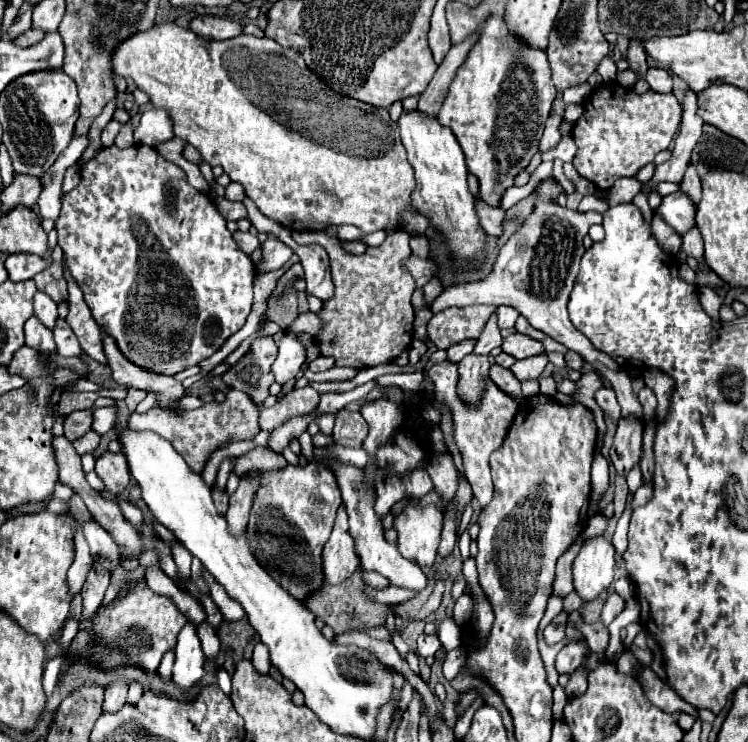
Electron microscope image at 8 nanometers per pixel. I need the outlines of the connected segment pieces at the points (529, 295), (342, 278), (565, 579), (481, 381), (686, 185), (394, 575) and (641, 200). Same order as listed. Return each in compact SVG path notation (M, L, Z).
M542 201L534 203L532 215L528 215L522 227L514 235L510 235L510 239L502 245L496 265L488 275L488 279L466 285L454 285L442 291L432 303L432 313L444 311L448 307L466 307L466 305L518 307L518 313L526 317L532 327L550 335L564 347L578 351L588 363L594 365L594 369L602 371L602 375L612 383L612 389L616 391L618 403L622 407L622 417L626 419L634 417L642 421L642 405L638 403L638 397L632 391L630 375L624 369L620 369L616 361L610 359L606 353L596 351L594 345L570 323L566 311L566 303L580 269L580 259L584 255L582 239L588 233L590 225L594 223L602 223L602 215L596 211L578 213L566 207L558 207L554 203L542 203Z
M292 231L293 239L299 245L319 244L326 249L330 259L330 269L334 273L336 293L334 299L324 303L324 309L318 313L318 317L324 321L324 329L318 337L318 349L322 355L332 355L336 359L336 365L348 365L354 369L372 367L380 363L394 361L412 341L412 321L414 321L414 309L410 303L410 297L414 293L414 279L412 275L402 267L400 261L404 261L410 255L410 235L404 231L394 231L388 235L388 239L380 247L368 247L364 255L350 255L342 247L342 243L328 235L326 231Z
M576 539L570 549L558 559L558 565L556 565L556 579L554 579L554 593L558 595L568 595L572 589L574 589L574 579L572 579L572 563L578 555L582 547L582 539Z
M466 355L466 359L462 359L458 363L458 397L464 403L470 405L478 405L482 391L486 389L486 381L488 377L488 369L490 369L490 361L484 355Z
M690 165L690 167L688 167L688 171L686 171L686 175L684 175L682 183L680 183L680 191L682 191L682 193L686 193L686 195L690 195L690 197L694 199L694 207L700 203L702 187L700 187L700 177L698 177L698 173L696 173L696 167L694 167L694 165Z
M326 459L326 465L332 469L336 483L342 491L342 503L344 503L346 513L350 517L350 535L354 537L356 551L362 559L362 569L364 571L376 571L376 573L388 577L392 581L392 585L396 585L396 587L406 587L406 589L414 589L414 591L420 593L428 583L428 577L420 571L420 567L416 563L410 563L408 559L404 559L396 545L392 545L384 539L384 529L382 529L380 517L374 511L376 495L370 493L370 487L366 487L362 471L356 469L356 467L338 463L336 459Z
M638 193L634 199L632 199L632 203L642 211L642 215L644 215L644 219L650 223L652 221L652 215L654 215L654 211L650 209L650 205L648 205L648 197L646 195L642 195L642 193Z

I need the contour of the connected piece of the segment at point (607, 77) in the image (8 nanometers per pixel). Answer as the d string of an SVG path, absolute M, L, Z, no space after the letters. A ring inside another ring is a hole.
M606 55L606 59L602 59L602 63L598 65L596 73L598 73L606 83L616 81L616 63L614 63L614 59L612 59L610 55Z

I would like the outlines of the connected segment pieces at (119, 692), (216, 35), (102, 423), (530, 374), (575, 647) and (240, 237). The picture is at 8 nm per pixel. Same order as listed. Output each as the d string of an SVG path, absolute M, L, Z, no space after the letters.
M112 685L112 687L108 687L106 693L104 693L102 709L116 713L120 707L124 707L126 695L128 695L128 687L126 685Z
M214 15L196 17L190 23L190 29L198 37L210 37L210 39L230 39L230 37L238 37L242 33L240 21L224 19L224 17L214 17Z
M102 407L102 409L94 409L94 423L92 429L98 435L108 433L116 423L116 407Z
M536 355L536 357L528 357L528 359L522 359L522 361L516 361L510 371L514 373L514 377L518 381L526 381L526 379L538 379L540 373L544 371L548 363L548 357L546 355Z
M580 641L580 643L570 643L570 645L564 645L562 651L556 655L556 671L560 675L564 673L572 673L580 663L582 663L582 657L584 657L584 651L586 651L586 641Z
M236 231L234 233L234 241L238 243L238 247L244 251L244 253L252 253L256 247L258 247L258 239L254 237L254 235L250 235L250 233L242 233L242 231Z

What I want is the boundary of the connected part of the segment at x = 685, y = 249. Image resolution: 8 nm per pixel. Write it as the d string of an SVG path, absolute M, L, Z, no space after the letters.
M692 227L684 237L682 237L682 249L678 253L680 261L686 261L686 257L694 259L704 259L704 245L702 245L702 235L696 227Z

